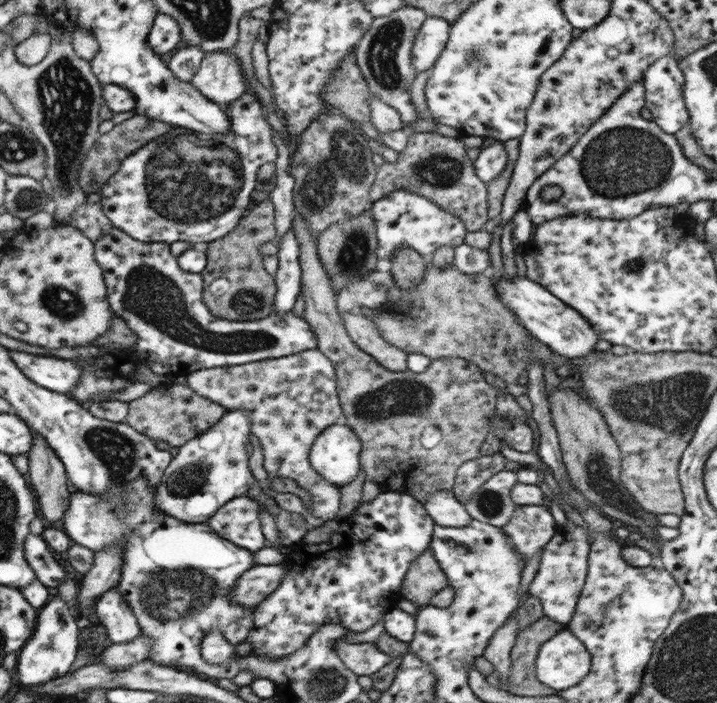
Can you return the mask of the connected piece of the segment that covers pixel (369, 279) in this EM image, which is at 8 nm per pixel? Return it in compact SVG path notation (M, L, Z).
M391 271L368 272L366 278L346 284L337 294L337 309L341 314L357 311L360 306L375 309L386 302L386 293L396 286Z

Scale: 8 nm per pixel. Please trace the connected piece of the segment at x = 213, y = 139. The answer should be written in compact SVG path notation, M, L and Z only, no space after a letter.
M245 94L235 102L224 108L224 112L228 116L228 119L233 125L233 132L228 135L202 135L195 131L182 132L182 127L175 127L174 132L167 133L158 139L150 140L148 144L145 144L143 148L131 153L112 176L106 181L106 184L101 188L101 208L107 218L111 221L111 224L116 229L122 230L127 236L130 236L134 240L146 243L166 243L172 244L173 242L190 242L196 247L200 247L216 239L222 239L226 234L229 234L236 228L243 218L244 212L250 204L250 196L254 192L254 186L256 186L256 172L259 168L266 163L275 163L277 161L278 150L274 145L273 138L271 136L271 126L266 120L265 109L261 102L256 100L254 96Z

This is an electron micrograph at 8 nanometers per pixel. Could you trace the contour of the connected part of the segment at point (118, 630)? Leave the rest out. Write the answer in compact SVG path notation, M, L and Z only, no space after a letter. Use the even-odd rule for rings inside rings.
M118 587L104 592L95 600L93 608L100 620L100 628L106 632L110 642L129 642L142 634L131 605L119 592Z

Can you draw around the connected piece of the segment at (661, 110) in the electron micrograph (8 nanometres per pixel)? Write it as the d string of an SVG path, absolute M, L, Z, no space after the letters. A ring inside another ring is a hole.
M673 53L658 58L644 71L645 107L652 113L652 121L667 134L676 135L690 121L685 106L685 76Z

